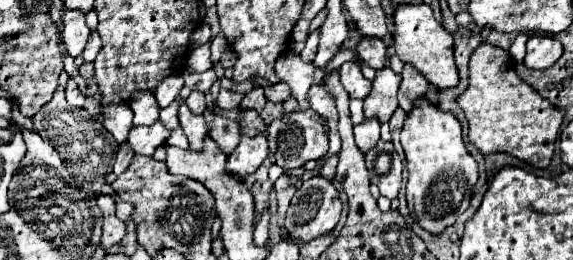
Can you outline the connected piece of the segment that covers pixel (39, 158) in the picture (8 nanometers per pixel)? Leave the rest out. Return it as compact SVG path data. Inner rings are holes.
M20 127L20 131L28 145L26 159L22 159L22 163L46 163L46 167L66 167L60 155L54 151L54 147L50 147L44 139L40 139L38 133L32 133L24 127Z

